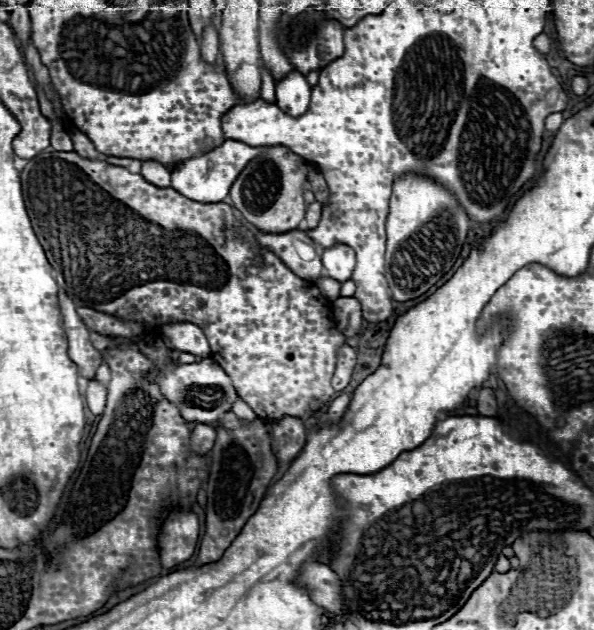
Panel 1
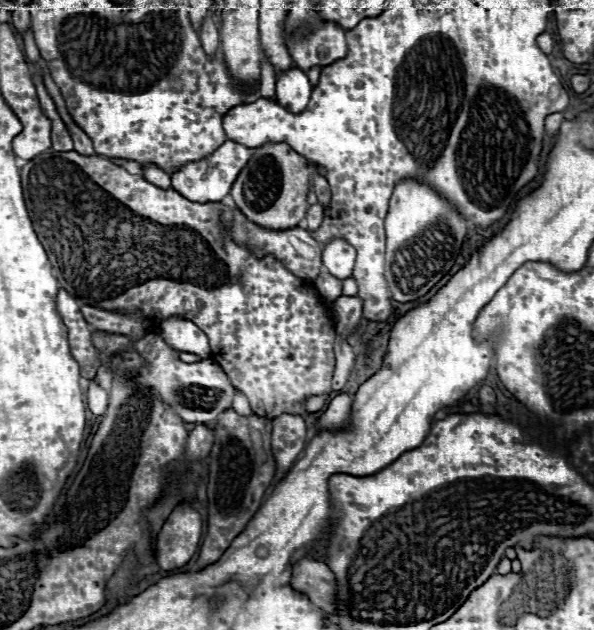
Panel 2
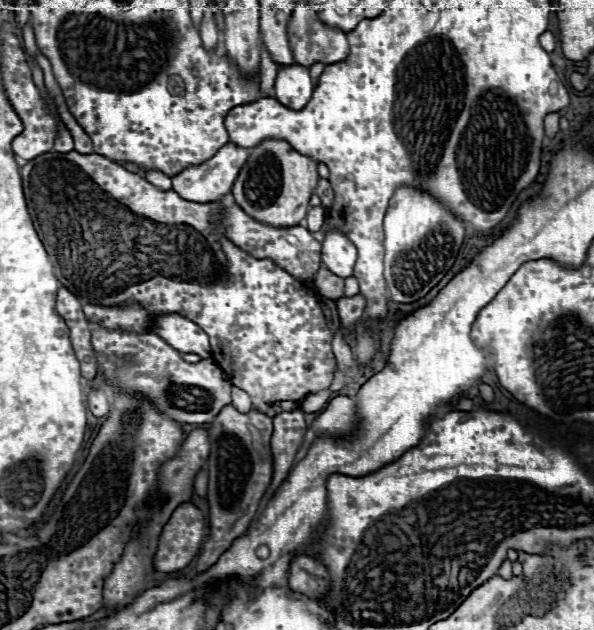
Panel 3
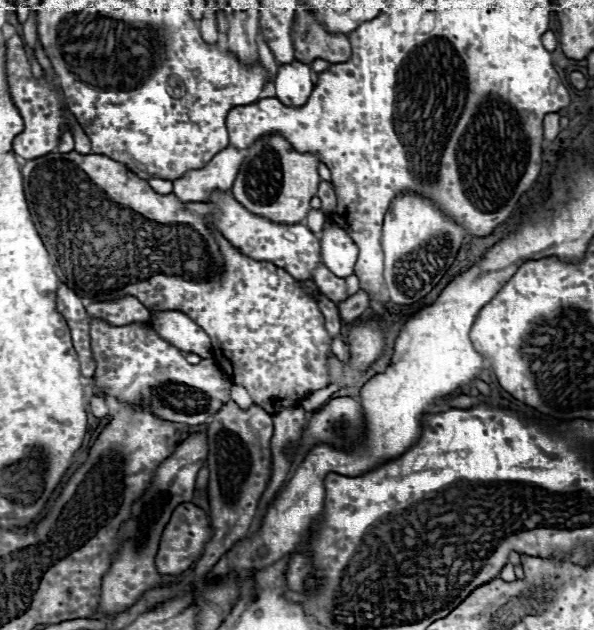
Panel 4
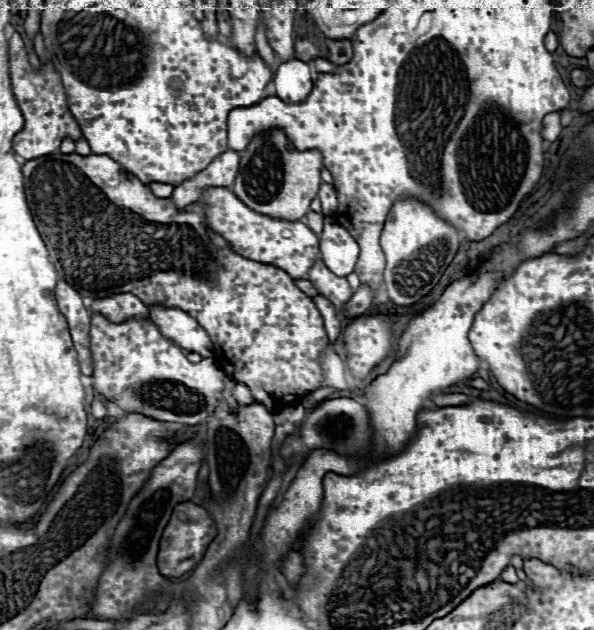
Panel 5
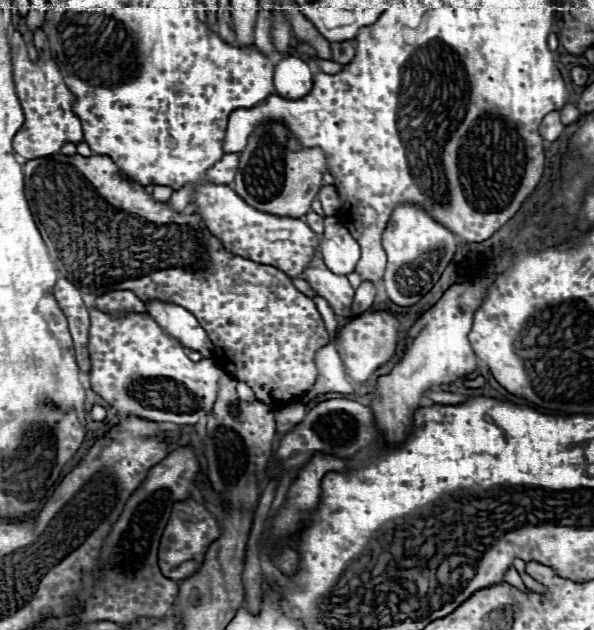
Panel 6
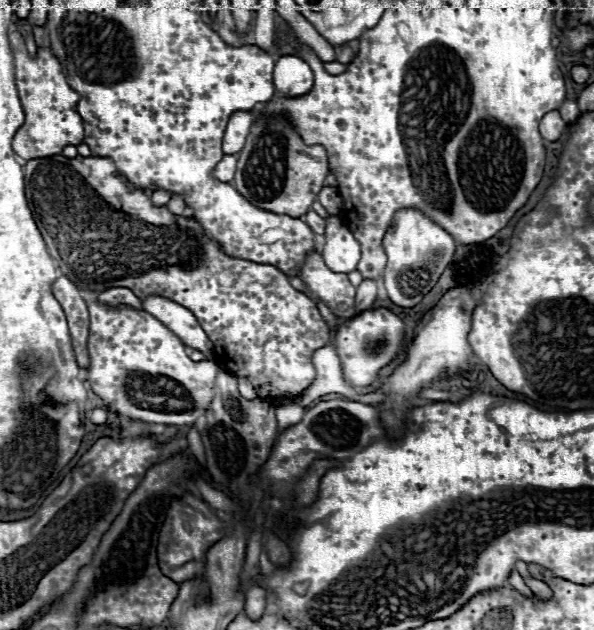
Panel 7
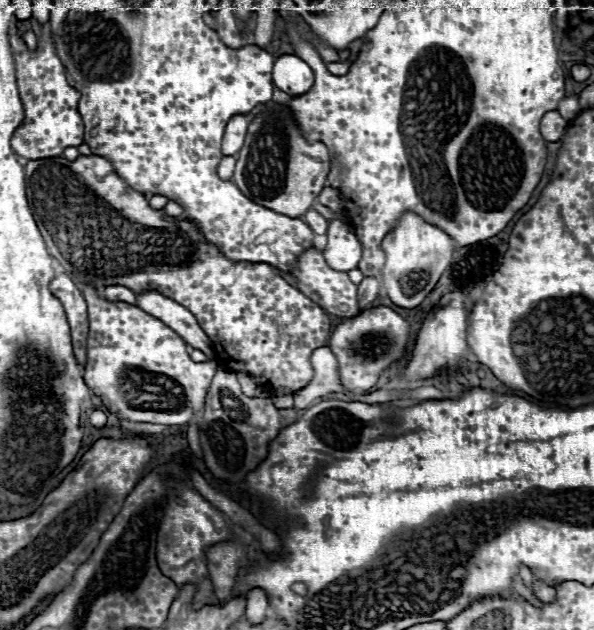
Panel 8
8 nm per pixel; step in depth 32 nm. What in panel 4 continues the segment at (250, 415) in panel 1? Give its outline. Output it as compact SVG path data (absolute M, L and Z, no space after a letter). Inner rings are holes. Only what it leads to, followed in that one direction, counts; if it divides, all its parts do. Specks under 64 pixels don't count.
M232 386L232 400L240 406L240 408L250 408L252 406L252 398L248 396L246 388L240 388L240 386Z

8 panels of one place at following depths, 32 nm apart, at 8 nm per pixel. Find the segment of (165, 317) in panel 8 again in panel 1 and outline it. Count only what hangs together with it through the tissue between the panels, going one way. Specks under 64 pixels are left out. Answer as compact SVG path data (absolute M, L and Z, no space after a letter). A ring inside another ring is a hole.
M166 322L162 326L164 342L178 352L188 352L198 358L210 356L210 346L204 332L196 324L180 324L180 322Z

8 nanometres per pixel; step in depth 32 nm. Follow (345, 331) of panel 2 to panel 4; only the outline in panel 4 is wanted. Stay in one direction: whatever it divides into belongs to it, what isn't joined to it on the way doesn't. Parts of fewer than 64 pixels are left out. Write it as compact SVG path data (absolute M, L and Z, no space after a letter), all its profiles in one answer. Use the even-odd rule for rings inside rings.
M358 290L354 296L350 296L340 304L340 316L346 324L352 324L356 318L360 318L368 310L368 306L370 306L368 292Z

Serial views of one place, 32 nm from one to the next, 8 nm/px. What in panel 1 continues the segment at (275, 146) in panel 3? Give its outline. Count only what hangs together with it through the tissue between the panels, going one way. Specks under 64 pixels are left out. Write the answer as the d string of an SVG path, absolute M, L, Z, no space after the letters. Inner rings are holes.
M266 146L260 156L252 158L248 166L240 172L236 182L230 188L230 198L234 208L242 214L242 218L264 232L288 232L298 228L306 214L304 200L304 184L308 182L308 174L314 170L308 160L294 154L286 146Z

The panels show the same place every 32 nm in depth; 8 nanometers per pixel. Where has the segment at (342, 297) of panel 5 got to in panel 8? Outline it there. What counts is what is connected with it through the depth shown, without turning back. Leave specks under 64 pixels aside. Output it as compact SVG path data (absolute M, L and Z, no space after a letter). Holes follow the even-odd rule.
M308 248L304 250L296 264L290 268L288 272L292 278L298 280L298 288L310 298L314 300L316 304L320 304L328 314L334 314L334 316L340 316L340 318L350 318L350 316L356 316L360 312L358 308L358 286L348 278L346 272L336 272L332 270L326 260L324 260L324 254L322 250L318 248Z

